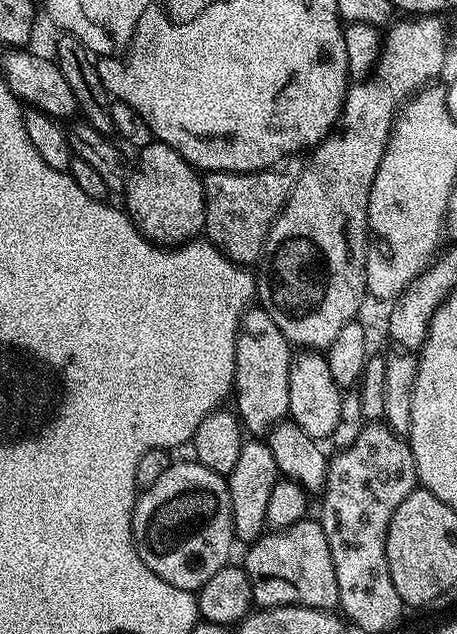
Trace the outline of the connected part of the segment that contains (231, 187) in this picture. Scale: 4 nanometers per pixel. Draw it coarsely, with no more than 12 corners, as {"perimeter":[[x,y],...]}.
{"perimeter":[[210,172],[204,232],[241,266],[264,255],[293,173]]}

